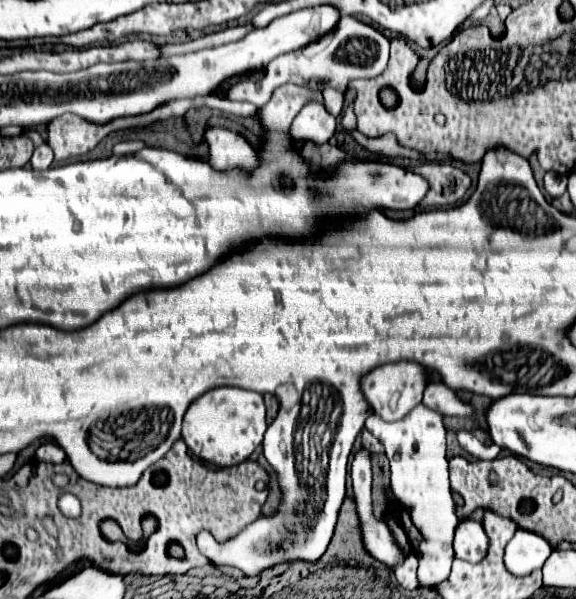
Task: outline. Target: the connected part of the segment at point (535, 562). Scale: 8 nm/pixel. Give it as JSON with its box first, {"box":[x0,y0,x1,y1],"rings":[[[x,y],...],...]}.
{"box":[504,530,552,576],"rings":[[[518,530],[504,550],[504,564],[514,576],[528,576],[530,572],[542,568],[550,556],[552,546],[538,534],[528,530]]]}

